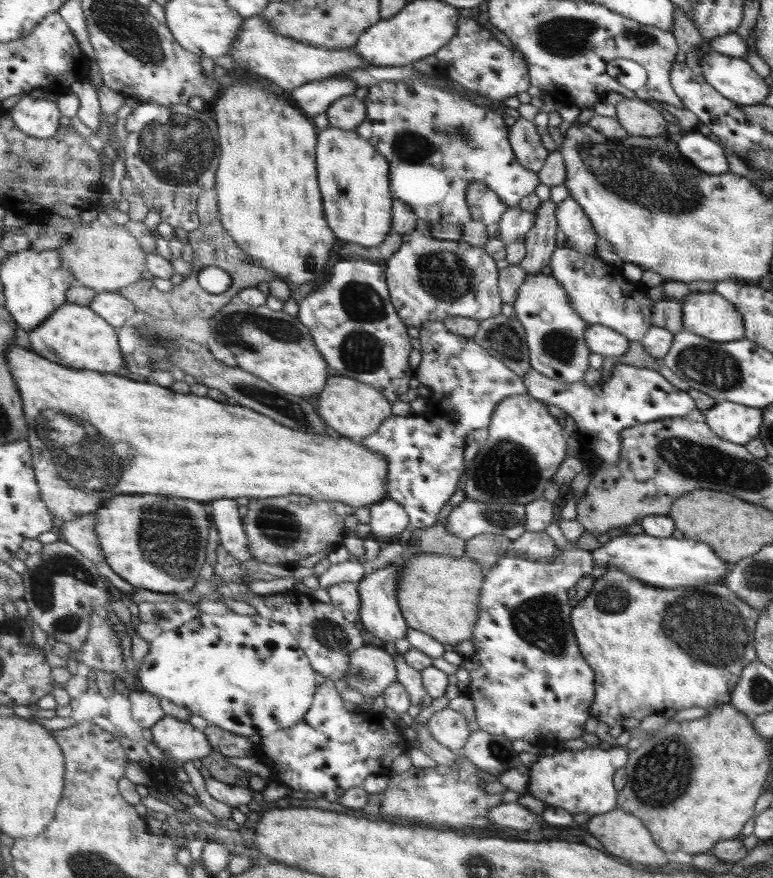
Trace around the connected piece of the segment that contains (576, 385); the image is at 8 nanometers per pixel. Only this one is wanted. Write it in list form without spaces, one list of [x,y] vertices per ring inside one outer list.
[[[620,362],[615,364],[610,378],[600,380],[593,386],[586,384],[584,379],[578,382],[562,382],[560,378],[548,378],[532,368],[522,378],[525,379],[530,396],[548,405],[558,406],[574,419],[577,426],[574,438],[579,456],[585,468],[590,470],[590,476],[594,476],[598,468],[614,465],[621,460],[621,445],[624,443],[620,432],[624,432],[626,428],[652,420],[686,417],[697,408],[691,392],[676,390],[653,369],[636,368]]]

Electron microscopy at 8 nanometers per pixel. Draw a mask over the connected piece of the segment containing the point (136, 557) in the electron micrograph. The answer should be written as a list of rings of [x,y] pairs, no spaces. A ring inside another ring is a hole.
[[[130,494],[115,496],[96,512],[98,536],[109,566],[135,587],[154,592],[184,594],[202,584],[200,574],[208,556],[210,516],[202,502],[186,498],[170,498],[166,494]]]

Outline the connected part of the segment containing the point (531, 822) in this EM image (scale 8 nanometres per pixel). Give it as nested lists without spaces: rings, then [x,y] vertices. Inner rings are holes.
[[[517,802],[502,803],[490,809],[489,822],[497,827],[510,827],[520,832],[528,830],[544,830],[545,823],[542,817],[537,816],[528,808]]]

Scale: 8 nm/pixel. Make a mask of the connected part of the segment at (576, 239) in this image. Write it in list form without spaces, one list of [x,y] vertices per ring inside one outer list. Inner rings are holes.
[[[572,197],[556,204],[556,218],[558,227],[567,236],[568,246],[586,254],[596,250],[596,236],[592,220],[585,214],[581,204]]]

